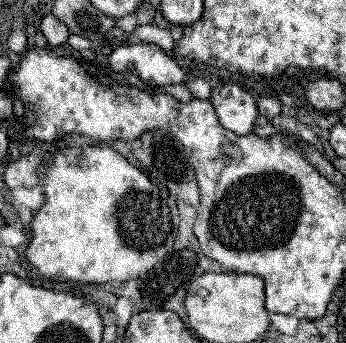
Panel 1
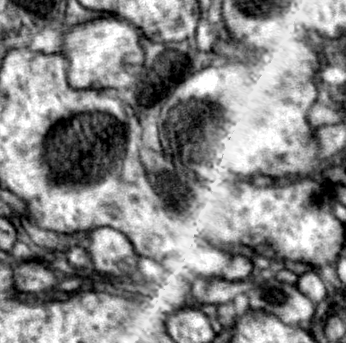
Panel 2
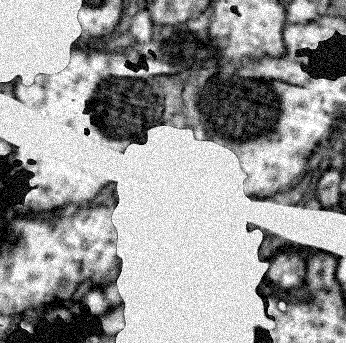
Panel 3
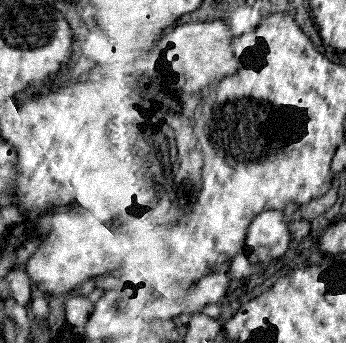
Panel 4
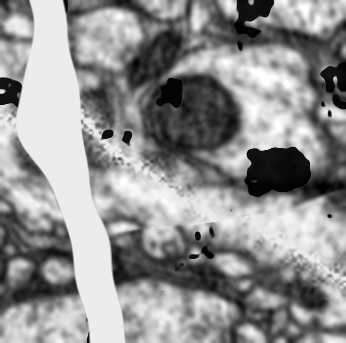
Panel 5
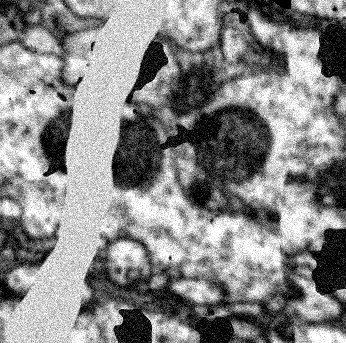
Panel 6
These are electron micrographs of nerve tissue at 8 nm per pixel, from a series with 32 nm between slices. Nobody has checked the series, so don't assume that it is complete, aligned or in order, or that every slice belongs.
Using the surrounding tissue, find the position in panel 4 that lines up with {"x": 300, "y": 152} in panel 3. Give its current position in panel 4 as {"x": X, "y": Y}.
{"x": 321, "y": 161}

